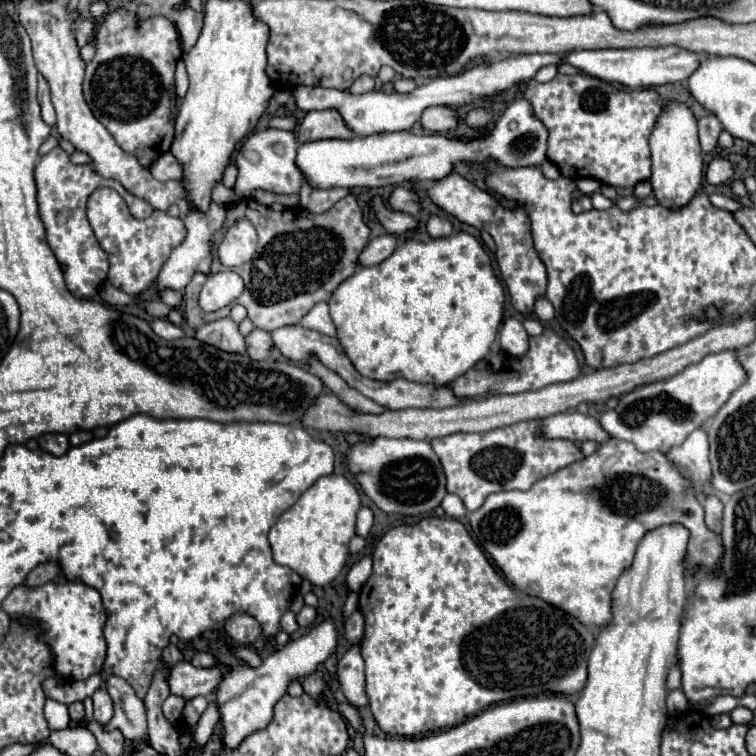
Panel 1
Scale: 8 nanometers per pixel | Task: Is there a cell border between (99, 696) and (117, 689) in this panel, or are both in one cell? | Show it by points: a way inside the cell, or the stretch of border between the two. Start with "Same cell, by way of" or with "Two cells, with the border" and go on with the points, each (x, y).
Two cells, with the border (104, 685), (108, 695), (112, 698), (114, 706), (114, 716), (105, 726)

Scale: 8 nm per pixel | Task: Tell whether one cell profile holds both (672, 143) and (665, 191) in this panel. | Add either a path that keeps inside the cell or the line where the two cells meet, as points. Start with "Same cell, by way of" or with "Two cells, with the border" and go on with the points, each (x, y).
Same cell, by way of (672, 180)

